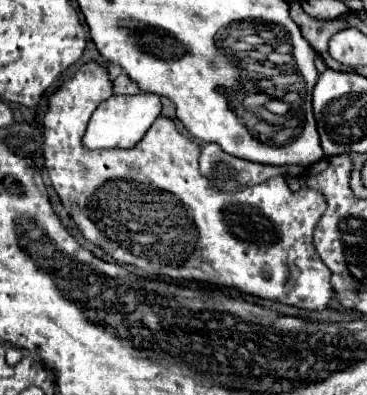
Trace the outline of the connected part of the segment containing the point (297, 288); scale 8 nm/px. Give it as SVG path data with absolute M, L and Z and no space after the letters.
M89 62L49 98L49 112L43 118L43 156L51 184L89 242L103 248L119 264L137 266L147 274L231 286L259 298L271 298L307 310L327 308L335 294L331 288L331 270L311 244L313 230L327 210L321 192L307 186L291 192L283 176L241 192L219 192L199 174L199 144L181 134L169 118L155 120L143 140L131 150L85 150L81 144L85 126L97 106L112 95L112 79L107 70Z

